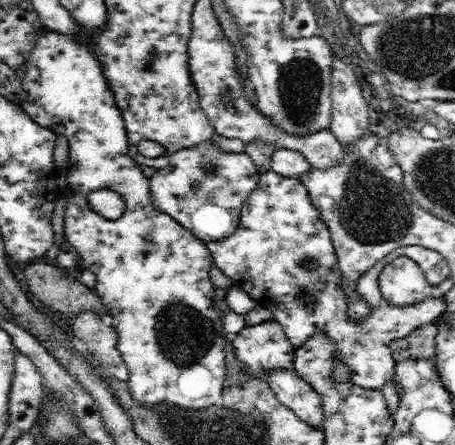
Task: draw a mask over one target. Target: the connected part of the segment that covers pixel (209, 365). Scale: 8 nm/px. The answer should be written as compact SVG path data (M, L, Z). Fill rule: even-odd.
M48 31L39 37L24 66L26 71L21 84L26 100L21 107L39 126L67 138L70 162L66 166L67 185L63 190L67 198L64 236L79 253L80 267L95 273L93 289L107 306L107 321L117 332L117 349L129 369L129 392L139 405L147 407L171 403L185 409L209 408L223 392L227 376L223 348L228 340L221 321L224 309L219 311L213 305L216 297L217 301L222 301L222 295L209 277L214 266L211 252L203 241L184 230L177 220L154 206L149 178L128 155L127 129L113 91L103 75L101 63L85 41ZM101 188L111 189L123 197L125 214L119 220L108 220L90 208L87 196Z

